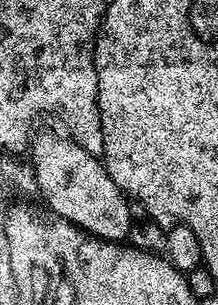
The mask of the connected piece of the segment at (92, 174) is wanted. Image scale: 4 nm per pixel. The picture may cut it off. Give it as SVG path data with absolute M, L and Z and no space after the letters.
M40 134L30 142L30 169L36 178L38 194L44 197L43 205L87 234L105 238L107 242L123 243L134 221L128 207L128 195L110 180L108 169L99 157L86 152L86 148L72 141L71 137L63 137Z

